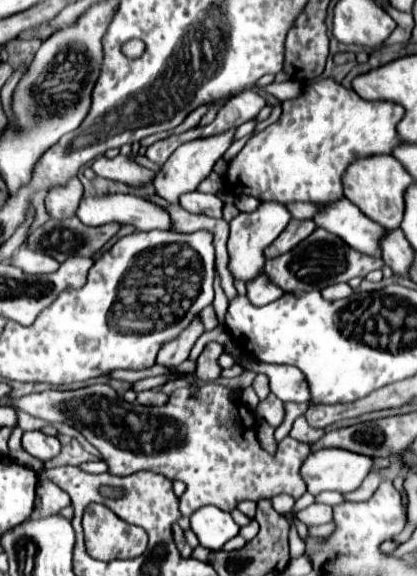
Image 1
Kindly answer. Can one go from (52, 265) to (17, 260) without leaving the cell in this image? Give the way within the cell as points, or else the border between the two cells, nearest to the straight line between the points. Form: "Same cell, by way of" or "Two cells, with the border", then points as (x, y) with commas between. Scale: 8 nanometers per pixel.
Same cell, by way of (34, 266)

